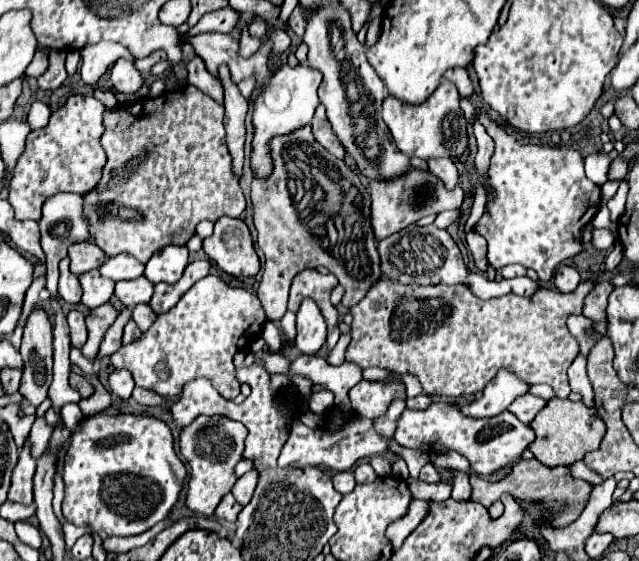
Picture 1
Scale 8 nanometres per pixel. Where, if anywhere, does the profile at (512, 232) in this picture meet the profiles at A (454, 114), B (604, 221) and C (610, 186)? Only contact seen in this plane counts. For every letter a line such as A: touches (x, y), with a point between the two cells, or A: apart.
A: touches (462, 111)
B: touches (596, 212)
C: touches (600, 194)

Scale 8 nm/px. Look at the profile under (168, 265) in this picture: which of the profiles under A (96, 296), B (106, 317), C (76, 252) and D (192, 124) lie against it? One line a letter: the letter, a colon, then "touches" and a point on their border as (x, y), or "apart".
A: apart
B: apart
C: apart
D: touches (163, 247)

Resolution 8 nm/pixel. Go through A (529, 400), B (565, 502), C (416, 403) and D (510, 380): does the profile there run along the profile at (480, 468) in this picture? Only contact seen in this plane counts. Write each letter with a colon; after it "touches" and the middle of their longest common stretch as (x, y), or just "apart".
A: touches (513, 413)
B: touches (478, 474)
C: touches (420, 409)
D: touches (478, 417)

